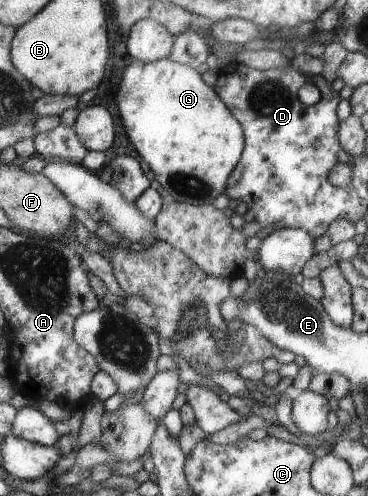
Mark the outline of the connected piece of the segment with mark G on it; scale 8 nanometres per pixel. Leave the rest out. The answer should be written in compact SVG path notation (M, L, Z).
M169 58L157 62L133 61L133 65L123 71L117 107L133 149L149 163L155 179L172 199L193 206L207 206L226 191L229 177L242 160L244 132L215 89L209 87L195 69Z

